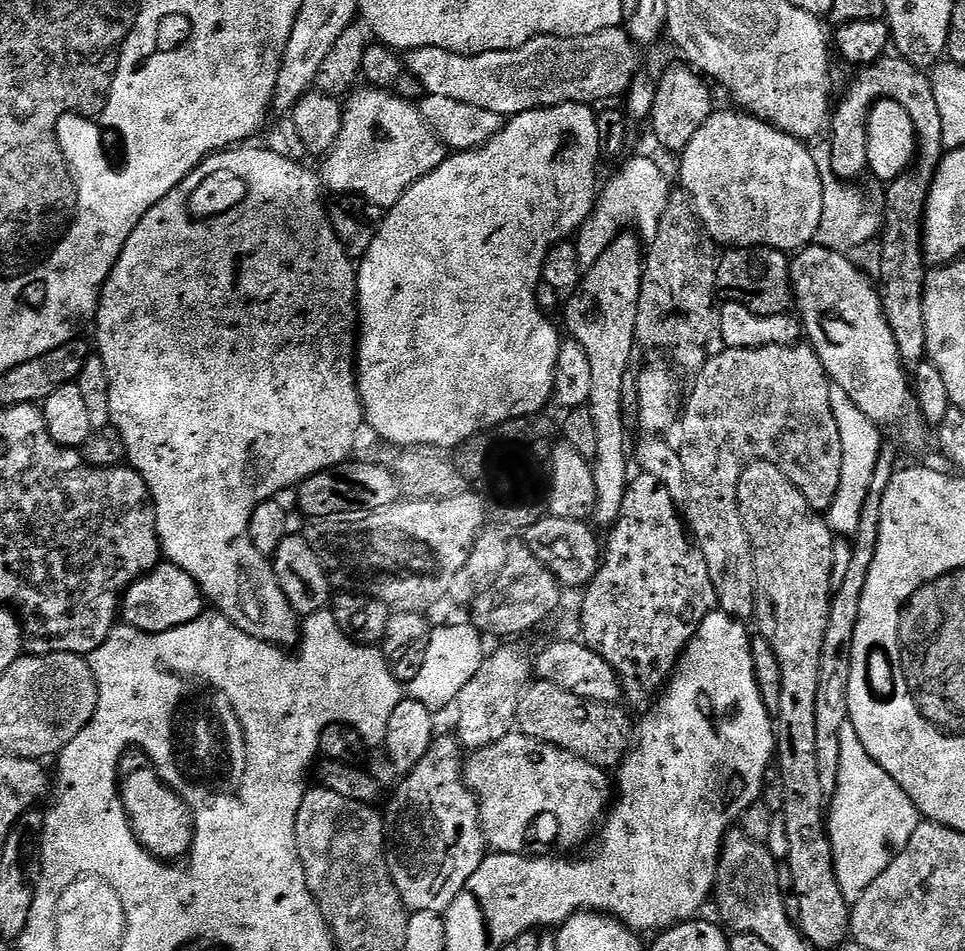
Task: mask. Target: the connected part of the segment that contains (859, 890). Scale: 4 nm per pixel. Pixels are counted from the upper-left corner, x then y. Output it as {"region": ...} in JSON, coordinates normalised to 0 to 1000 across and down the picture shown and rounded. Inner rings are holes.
{"region":[[[881,759],[876,761],[870,773],[870,809],[865,830],[860,837],[856,870],[858,884],[862,886],[862,911],[866,915],[868,932],[879,947],[886,948],[889,944],[893,944],[897,932],[902,932],[902,927],[906,927],[906,923],[910,923],[910,919],[914,919],[914,915],[922,911],[928,897],[936,894],[939,885],[943,885],[947,873],[954,865],[955,859],[949,853],[945,840],[937,834],[935,826],[931,826],[931,822],[926,822],[926,818],[922,818],[922,814],[918,814],[918,810],[914,810],[914,805],[897,791],[897,784],[893,782],[893,776],[887,771],[885,763]]]}

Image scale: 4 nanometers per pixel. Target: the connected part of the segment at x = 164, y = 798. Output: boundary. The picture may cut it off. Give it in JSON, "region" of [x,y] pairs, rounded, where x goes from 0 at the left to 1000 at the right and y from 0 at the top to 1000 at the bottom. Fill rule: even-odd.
{"region":[[[141,795],[138,799],[130,798],[126,803],[126,828],[124,831],[124,841],[128,845],[128,854],[133,857],[133,868],[141,878],[141,883],[148,890],[149,895],[158,897],[163,902],[171,905],[181,905],[181,900],[196,899],[201,878],[201,858],[195,850],[169,824],[167,813],[161,807],[155,805],[154,800]]]}

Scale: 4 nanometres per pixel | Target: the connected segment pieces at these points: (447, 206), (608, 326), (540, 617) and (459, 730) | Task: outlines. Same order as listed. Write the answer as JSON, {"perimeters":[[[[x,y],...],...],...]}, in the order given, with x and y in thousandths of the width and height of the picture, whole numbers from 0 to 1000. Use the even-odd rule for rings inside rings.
{"perimeters":[[[[579,109],[573,114],[559,114],[558,116],[549,116],[542,118],[536,122],[530,123],[518,136],[516,141],[512,141],[512,145],[508,145],[504,150],[498,151],[496,156],[489,156],[486,160],[468,160],[461,163],[460,169],[446,183],[441,183],[433,191],[429,191],[422,200],[412,208],[412,212],[406,219],[401,220],[397,224],[396,230],[393,232],[390,241],[390,249],[388,254],[383,254],[383,263],[379,263],[379,267],[372,270],[371,289],[369,291],[369,314],[371,317],[371,361],[368,365],[369,377],[367,380],[367,390],[369,393],[369,407],[373,409],[373,425],[377,429],[377,441],[380,449],[387,450],[392,457],[398,463],[403,463],[406,467],[411,467],[415,473],[460,473],[456,471],[476,472],[477,468],[485,466],[486,463],[496,460],[497,453],[502,449],[517,451],[518,447],[523,446],[525,442],[533,440],[541,440],[542,437],[554,437],[563,434],[564,429],[573,420],[572,404],[576,396],[576,382],[578,381],[578,372],[580,371],[580,363],[582,361],[582,349],[579,344],[575,345],[566,333],[560,329],[560,324],[555,321],[555,302],[561,302],[562,287],[564,285],[564,277],[568,270],[568,265],[575,257],[583,257],[590,250],[596,249],[600,241],[607,233],[609,227],[613,224],[620,205],[620,193],[618,196],[618,171],[624,165],[624,140],[620,137],[619,119],[608,109]]],[[[644,246],[640,247],[632,259],[629,259],[628,263],[624,264],[623,269],[615,279],[611,279],[609,283],[602,289],[600,299],[593,304],[591,310],[588,312],[589,321],[584,324],[584,341],[583,344],[589,344],[588,352],[599,360],[599,364],[603,364],[603,368],[607,368],[607,376],[611,376],[611,416],[607,428],[611,431],[611,440],[613,441],[613,447],[616,448],[616,456],[618,457],[618,477],[616,481],[616,487],[613,488],[613,498],[616,501],[616,511],[618,512],[618,533],[616,535],[616,547],[619,552],[627,551],[627,553],[633,553],[638,550],[640,540],[645,536],[645,524],[649,519],[653,508],[653,495],[651,496],[651,471],[647,468],[647,457],[649,457],[649,451],[646,448],[646,429],[649,426],[648,422],[642,421],[642,415],[646,417],[649,412],[649,401],[647,399],[651,395],[651,382],[655,379],[655,369],[660,369],[661,363],[659,361],[659,330],[661,322],[661,313],[663,312],[663,302],[665,301],[665,288],[667,287],[667,270],[668,266],[665,264],[665,252],[663,248],[659,246]]],[[[543,574],[540,580],[527,579],[526,590],[520,595],[520,604],[516,604],[510,615],[489,632],[487,652],[502,667],[539,669],[575,646],[580,635],[580,623],[582,615],[574,608],[574,604],[570,604],[570,599],[566,599],[566,595],[562,595],[562,591],[558,591],[551,579]]],[[[518,681],[511,690],[510,687],[503,689],[495,709],[491,709],[491,713],[487,713],[483,721],[479,721],[470,737],[470,773],[482,788],[503,787],[523,774],[524,767],[534,758],[537,738],[552,711],[552,695],[539,681]]]]}

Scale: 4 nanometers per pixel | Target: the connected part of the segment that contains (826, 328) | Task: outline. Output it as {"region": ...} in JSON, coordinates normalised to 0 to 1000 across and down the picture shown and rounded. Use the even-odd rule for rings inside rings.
{"region":[[[849,259],[831,261],[824,266],[820,280],[823,324],[836,356],[858,391],[859,401],[877,410],[886,427],[889,427],[893,435],[907,447],[921,446],[924,450],[933,449],[938,465],[945,471],[951,470],[958,463],[960,447],[952,432],[947,431],[947,412],[943,407],[943,395],[942,392],[941,395],[937,392],[940,391],[938,384],[933,382],[931,364],[916,333],[909,300],[905,295],[903,299],[899,295],[903,293],[887,282],[876,266],[865,265],[859,261]]]}

